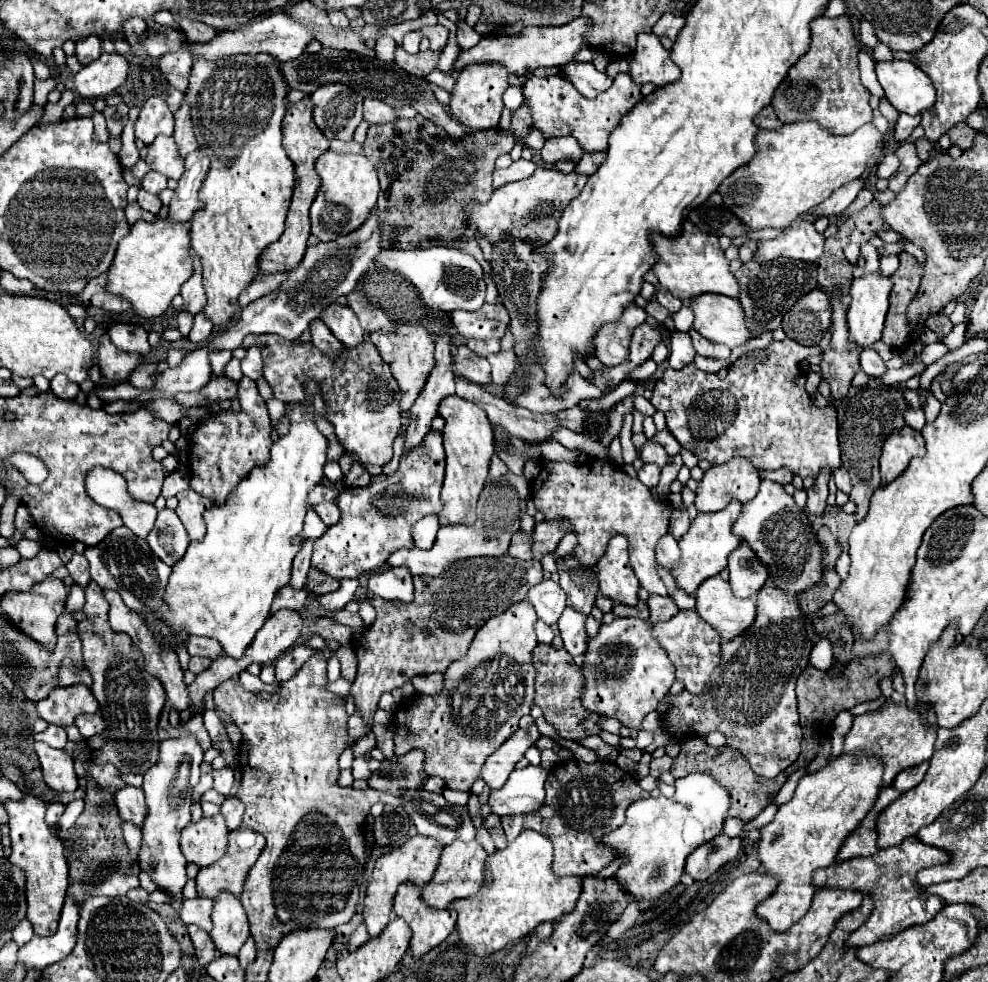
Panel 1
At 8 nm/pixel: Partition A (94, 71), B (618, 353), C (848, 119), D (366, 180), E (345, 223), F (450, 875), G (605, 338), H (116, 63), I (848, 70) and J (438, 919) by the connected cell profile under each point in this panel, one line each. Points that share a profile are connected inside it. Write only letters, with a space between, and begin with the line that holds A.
A H
B G
C I
D E
F
J

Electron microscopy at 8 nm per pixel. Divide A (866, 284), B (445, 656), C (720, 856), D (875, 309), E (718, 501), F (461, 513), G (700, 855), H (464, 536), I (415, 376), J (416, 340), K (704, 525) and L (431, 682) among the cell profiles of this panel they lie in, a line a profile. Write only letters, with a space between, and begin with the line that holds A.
A D
B
C G
E
F
H
I J
K
L

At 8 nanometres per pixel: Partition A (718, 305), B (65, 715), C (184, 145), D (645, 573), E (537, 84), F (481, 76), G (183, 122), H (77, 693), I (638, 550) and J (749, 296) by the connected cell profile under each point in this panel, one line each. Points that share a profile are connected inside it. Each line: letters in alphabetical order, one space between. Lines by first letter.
A
B H
C G
D I
E
F
J

